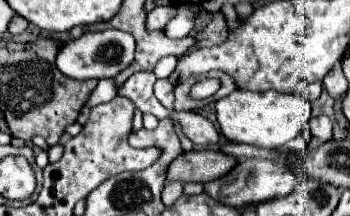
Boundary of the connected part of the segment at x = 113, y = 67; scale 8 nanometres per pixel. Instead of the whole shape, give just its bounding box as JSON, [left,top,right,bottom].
[56,30,136,80]

